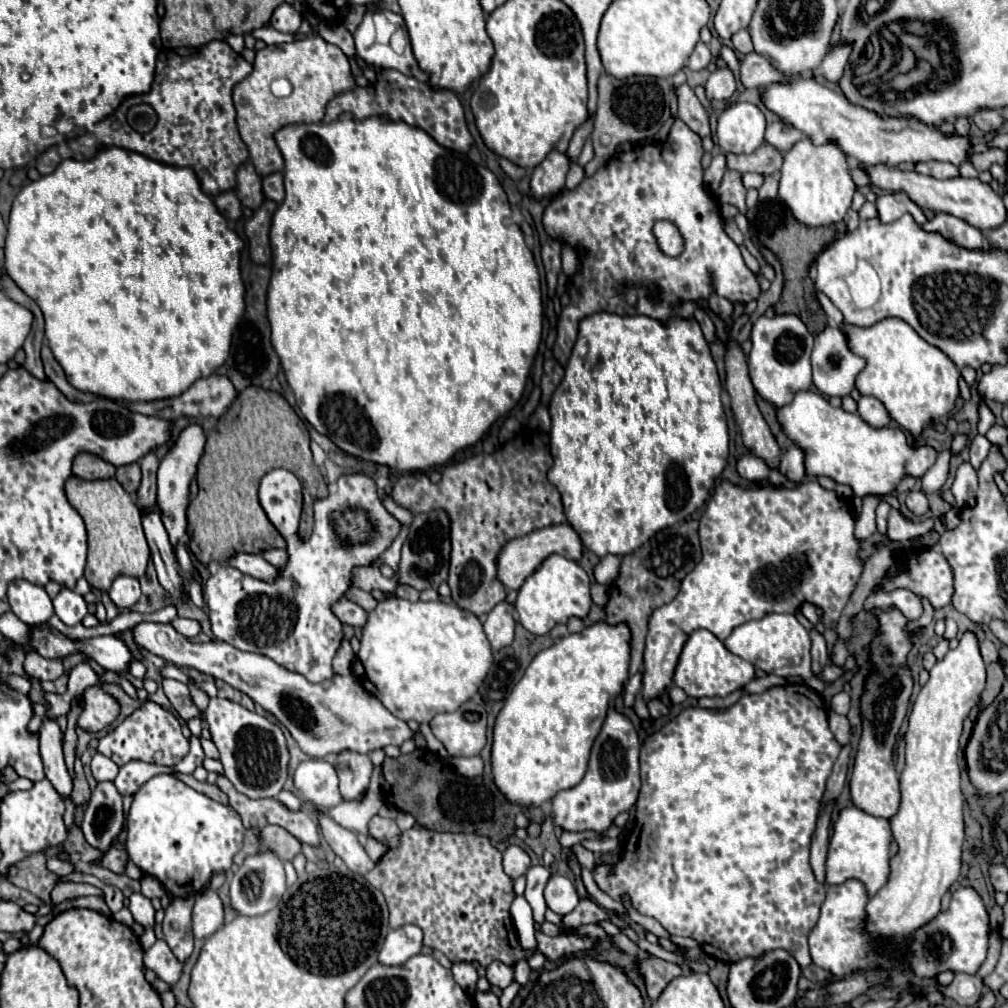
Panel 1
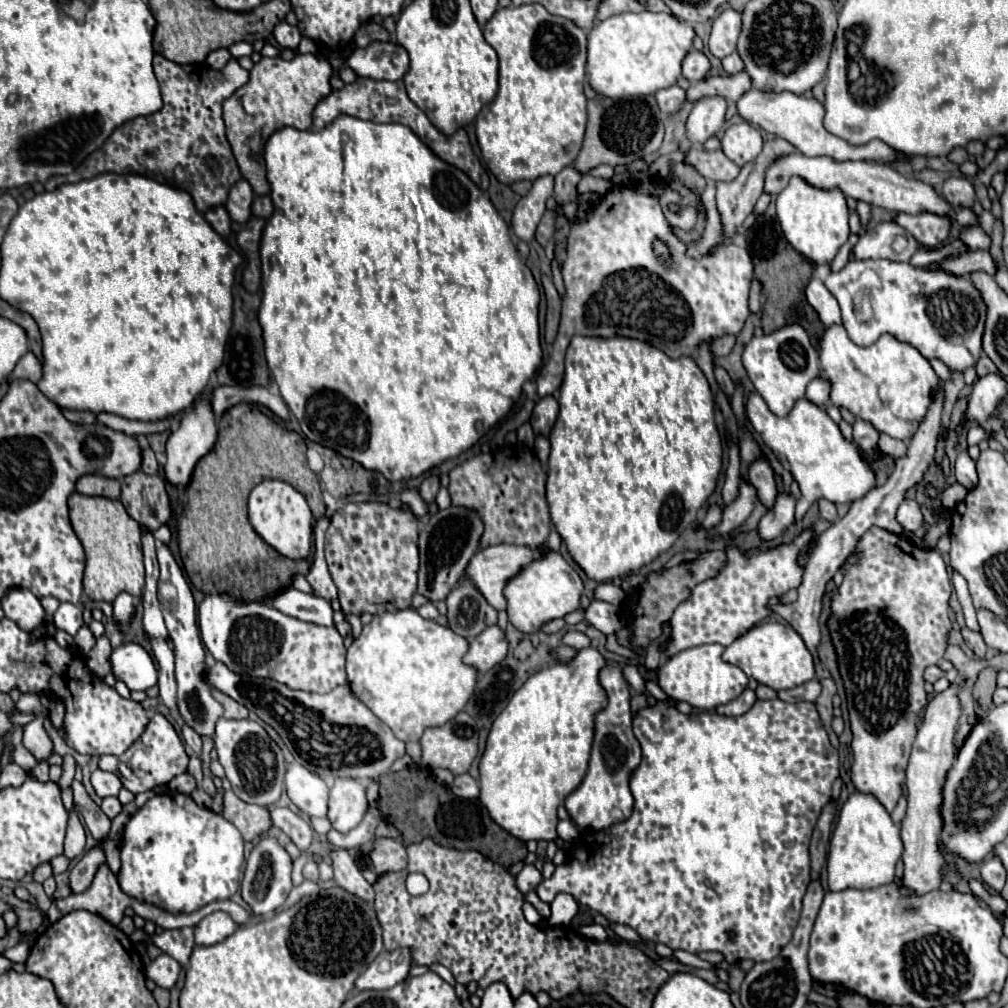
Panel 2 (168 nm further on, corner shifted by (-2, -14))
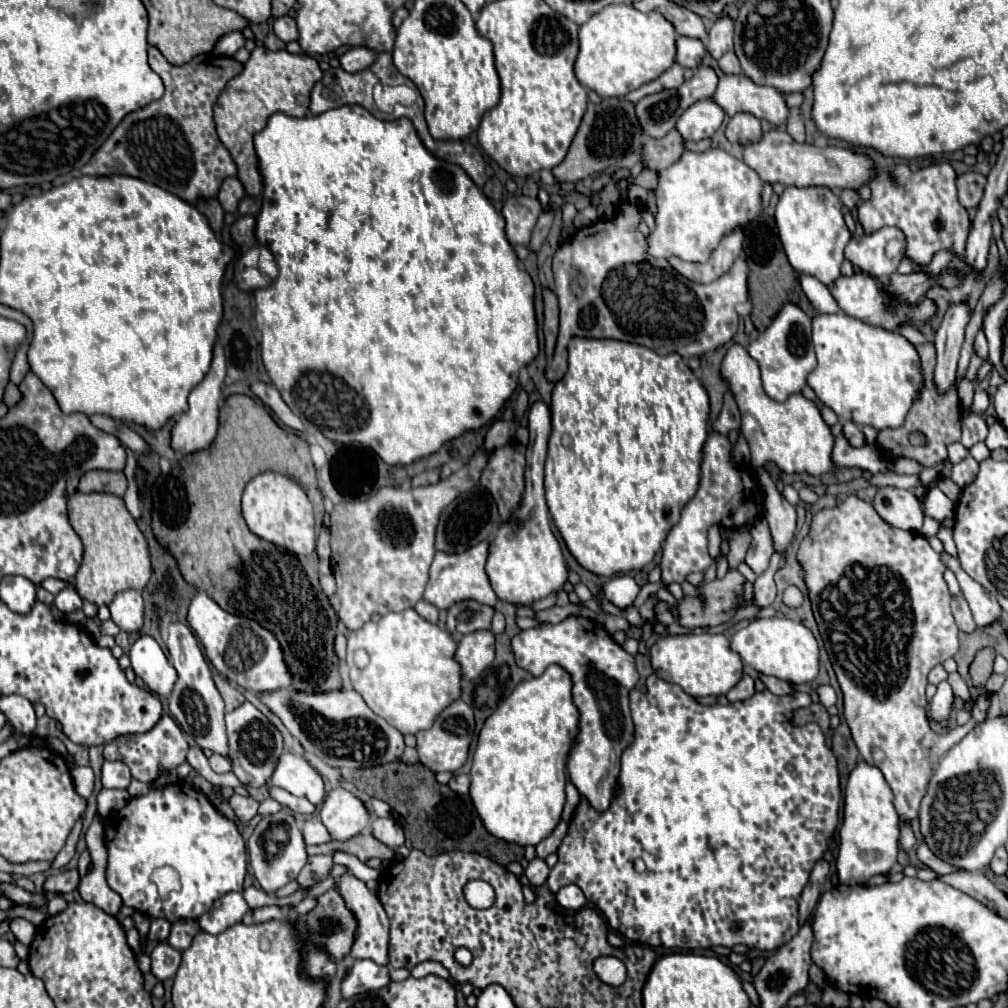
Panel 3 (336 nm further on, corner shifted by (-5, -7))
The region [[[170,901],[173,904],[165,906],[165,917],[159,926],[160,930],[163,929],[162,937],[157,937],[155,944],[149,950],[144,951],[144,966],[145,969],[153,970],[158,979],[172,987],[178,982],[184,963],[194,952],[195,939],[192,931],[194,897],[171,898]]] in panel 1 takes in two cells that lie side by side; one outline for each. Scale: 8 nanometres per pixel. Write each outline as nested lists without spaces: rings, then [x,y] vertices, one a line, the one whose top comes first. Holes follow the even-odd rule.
[[[194,897],[171,898],[173,904],[165,906],[161,936],[167,942],[175,957],[182,963],[194,952],[194,934],[192,931],[192,908],[194,907]]]
[[[157,937],[155,944],[144,951],[145,969],[155,972],[158,979],[172,987],[182,974],[184,963],[175,957],[175,953],[167,945],[163,937]]]

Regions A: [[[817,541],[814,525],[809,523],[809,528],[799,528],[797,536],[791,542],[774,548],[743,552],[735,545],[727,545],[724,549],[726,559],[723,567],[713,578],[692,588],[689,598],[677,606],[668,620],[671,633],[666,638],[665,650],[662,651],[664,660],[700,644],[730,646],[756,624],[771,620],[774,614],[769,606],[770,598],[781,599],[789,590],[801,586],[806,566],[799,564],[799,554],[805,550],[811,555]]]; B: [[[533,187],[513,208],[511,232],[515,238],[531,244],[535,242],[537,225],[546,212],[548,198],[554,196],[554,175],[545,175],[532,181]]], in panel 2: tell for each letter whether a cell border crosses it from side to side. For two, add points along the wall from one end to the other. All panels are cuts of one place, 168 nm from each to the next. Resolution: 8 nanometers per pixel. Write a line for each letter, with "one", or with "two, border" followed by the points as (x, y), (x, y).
A: one
B: one

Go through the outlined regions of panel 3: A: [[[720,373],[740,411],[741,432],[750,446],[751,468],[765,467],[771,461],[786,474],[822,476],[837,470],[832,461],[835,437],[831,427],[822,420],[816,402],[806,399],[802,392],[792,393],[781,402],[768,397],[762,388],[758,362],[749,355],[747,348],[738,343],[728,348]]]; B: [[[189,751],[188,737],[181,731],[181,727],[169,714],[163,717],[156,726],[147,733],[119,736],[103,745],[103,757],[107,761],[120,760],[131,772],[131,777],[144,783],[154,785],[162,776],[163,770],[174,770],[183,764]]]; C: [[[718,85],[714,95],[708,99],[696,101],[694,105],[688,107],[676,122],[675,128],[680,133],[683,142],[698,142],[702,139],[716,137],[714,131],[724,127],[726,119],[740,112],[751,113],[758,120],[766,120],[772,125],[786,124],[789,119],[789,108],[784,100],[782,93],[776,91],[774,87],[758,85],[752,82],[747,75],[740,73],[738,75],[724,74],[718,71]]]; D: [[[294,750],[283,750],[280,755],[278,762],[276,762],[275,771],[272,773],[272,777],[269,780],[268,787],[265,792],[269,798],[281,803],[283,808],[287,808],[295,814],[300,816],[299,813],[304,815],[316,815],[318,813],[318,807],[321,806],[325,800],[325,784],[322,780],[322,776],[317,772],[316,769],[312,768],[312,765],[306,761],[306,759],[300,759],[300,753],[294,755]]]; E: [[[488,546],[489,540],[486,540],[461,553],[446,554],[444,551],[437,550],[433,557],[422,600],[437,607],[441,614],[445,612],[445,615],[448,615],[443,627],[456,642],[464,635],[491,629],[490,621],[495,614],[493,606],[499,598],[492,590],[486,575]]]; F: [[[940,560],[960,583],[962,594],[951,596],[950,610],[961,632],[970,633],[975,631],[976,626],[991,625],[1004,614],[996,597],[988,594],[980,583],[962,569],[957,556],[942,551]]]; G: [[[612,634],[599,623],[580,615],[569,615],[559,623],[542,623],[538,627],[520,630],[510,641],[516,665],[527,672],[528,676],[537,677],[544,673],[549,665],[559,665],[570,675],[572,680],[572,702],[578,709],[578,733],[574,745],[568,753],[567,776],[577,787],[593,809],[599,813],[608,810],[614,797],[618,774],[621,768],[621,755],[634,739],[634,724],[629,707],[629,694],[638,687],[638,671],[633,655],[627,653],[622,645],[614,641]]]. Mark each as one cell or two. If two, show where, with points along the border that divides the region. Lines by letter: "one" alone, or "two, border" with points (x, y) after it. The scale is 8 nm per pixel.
A: one
B: one
C: two, border (710, 98), (720, 107), (726, 118)
D: two, border (268, 786), (284, 788), (295, 796), (307, 798), (317, 807)
E: two, border (492, 606), (473, 599), (466, 599), (453, 603), (444, 611)
F: two, border (961, 594), (969, 607), (973, 621), (977, 625)
G: one

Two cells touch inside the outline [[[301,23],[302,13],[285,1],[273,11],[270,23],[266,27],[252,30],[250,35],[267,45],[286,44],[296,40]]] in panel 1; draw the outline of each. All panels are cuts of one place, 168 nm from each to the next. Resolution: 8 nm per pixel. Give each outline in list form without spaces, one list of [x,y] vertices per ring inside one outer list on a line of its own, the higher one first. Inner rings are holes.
[[[283,2],[270,18],[270,26],[279,32],[297,35],[302,23],[302,13],[295,10],[292,4]]]
[[[270,24],[266,25],[266,27],[252,30],[250,35],[253,36],[253,38],[256,38],[256,40],[262,40],[267,45],[286,44],[295,41],[297,38],[297,35],[275,30],[275,28],[270,26]]]

